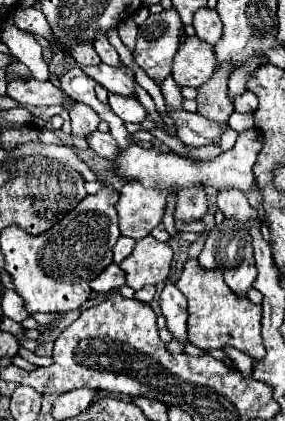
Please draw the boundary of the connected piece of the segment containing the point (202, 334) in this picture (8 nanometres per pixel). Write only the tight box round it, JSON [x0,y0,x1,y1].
[176,260,264,362]

